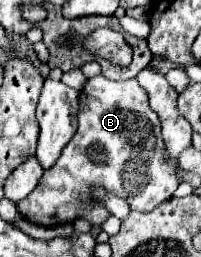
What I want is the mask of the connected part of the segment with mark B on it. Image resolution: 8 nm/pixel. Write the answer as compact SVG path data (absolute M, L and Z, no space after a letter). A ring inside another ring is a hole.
M95 76L89 78L79 94L79 128L71 142L63 148L59 160L43 172L37 188L21 202L17 202L19 212L29 218L31 222L53 228L57 224L73 224L75 220L87 220L91 224L91 234L97 236L101 232L103 222L111 216L109 210L91 198L93 188L105 188L111 194L137 194L137 210L153 210L161 202L173 196L173 192L179 186L177 174L175 174L175 164L165 162L163 158L163 138L161 138L161 126L157 114L149 108L147 102L147 92L135 82L135 80L125 80L125 82L113 82L107 80L105 76Z

